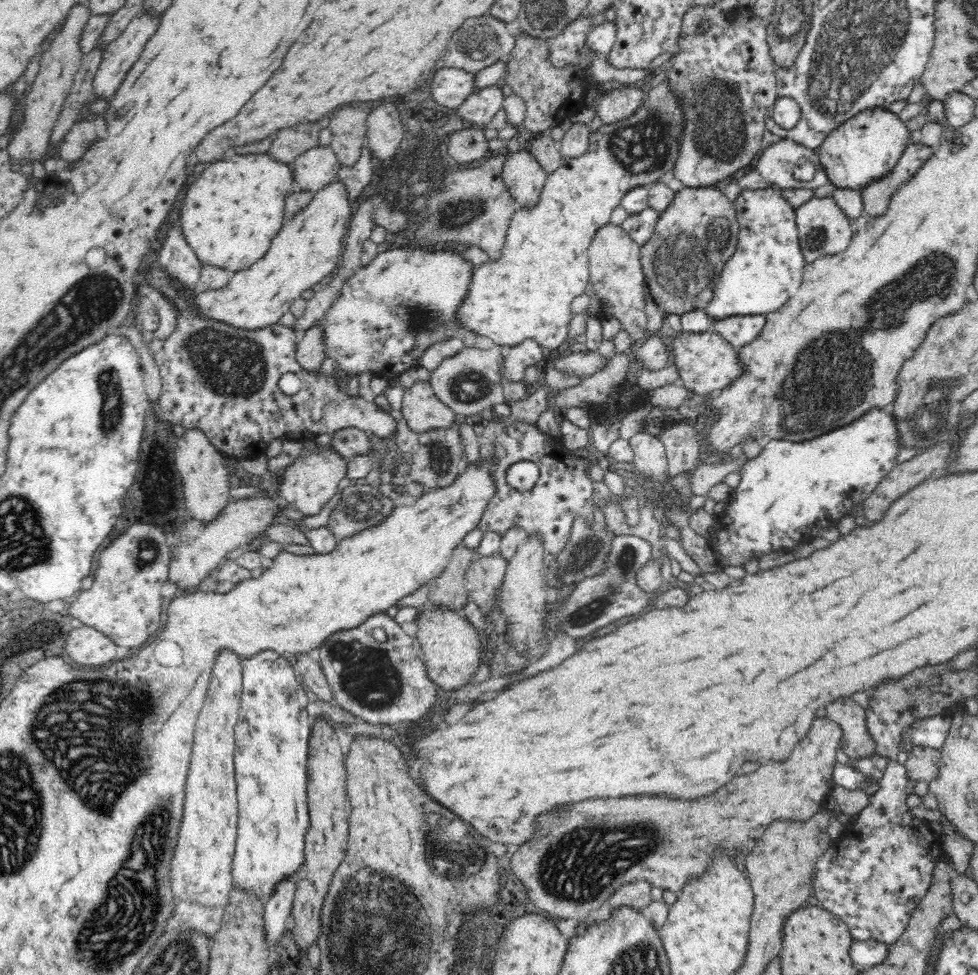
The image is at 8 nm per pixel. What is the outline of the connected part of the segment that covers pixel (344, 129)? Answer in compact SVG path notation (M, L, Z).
M342 108L330 116L328 128L331 131L330 146L336 153L338 163L354 166L360 159L365 144L365 122L368 110Z

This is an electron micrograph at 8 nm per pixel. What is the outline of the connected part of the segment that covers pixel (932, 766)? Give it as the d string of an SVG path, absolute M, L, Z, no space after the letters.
M914 745L907 752L906 774L914 781L936 780L941 766L940 749Z

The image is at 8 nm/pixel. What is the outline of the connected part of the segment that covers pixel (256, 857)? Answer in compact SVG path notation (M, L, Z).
M268 649L254 656L248 657L241 662L242 665L242 684L243 690L241 694L240 718L235 724L235 748L234 748L234 776L236 779L236 794L238 799L238 838L236 840L235 855L232 860L232 879L234 879L234 887L240 887L244 891L254 893L256 897L266 900L275 889L275 886L286 877L296 874L297 870L302 866L304 858L305 836L308 830L309 808L307 803L307 758L309 751L309 740L311 737L310 715L306 711L308 706L308 697L302 692L302 685L298 684L300 678L294 667L280 653Z

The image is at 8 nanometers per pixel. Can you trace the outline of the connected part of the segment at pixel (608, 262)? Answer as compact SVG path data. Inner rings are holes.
M613 223L599 228L588 250L589 275L594 294L601 303L602 315L617 318L621 330L630 335L630 340L642 340L646 334L645 313L647 284L642 271L640 248L637 242L622 228Z

